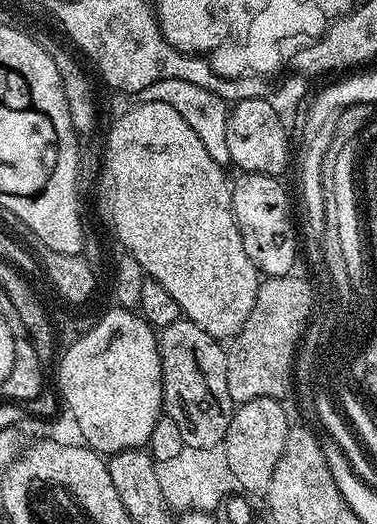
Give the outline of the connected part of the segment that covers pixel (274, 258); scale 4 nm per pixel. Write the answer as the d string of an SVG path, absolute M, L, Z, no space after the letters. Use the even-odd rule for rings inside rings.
M243 173L232 182L232 208L244 240L244 248L254 265L266 276L289 274L295 269L294 261L300 258L300 230L294 227L294 210L290 207L290 194L281 186L277 177L268 174Z

